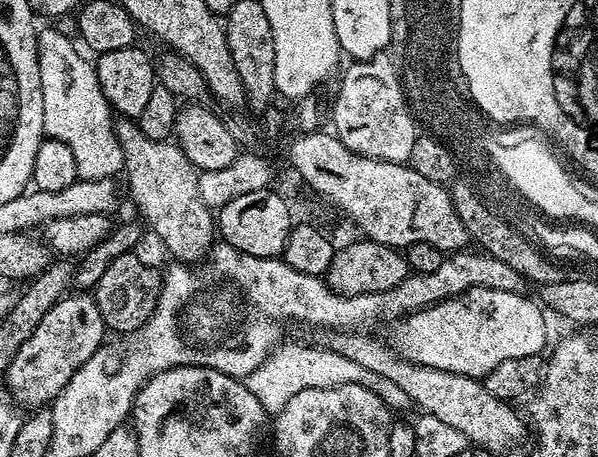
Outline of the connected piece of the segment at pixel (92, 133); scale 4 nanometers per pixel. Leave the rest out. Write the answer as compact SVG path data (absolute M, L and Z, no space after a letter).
M59 30L38 31L35 49L39 57L37 81L41 84L43 101L43 133L50 141L67 146L73 152L73 158L77 160L77 179L115 178L123 170L123 149L115 135L113 111L107 103L107 97L103 95L103 89L99 86L99 77L95 74L94 65L90 61L87 63L79 55L80 47L76 46Z

